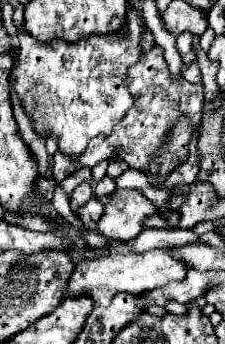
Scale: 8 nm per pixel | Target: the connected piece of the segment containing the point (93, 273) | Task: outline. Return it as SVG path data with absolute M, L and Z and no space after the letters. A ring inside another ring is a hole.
M168 248L150 250L146 254L110 254L92 258L88 262L80 262L80 266L74 268L74 272L68 278L68 294L64 298L78 298L88 296L94 304L108 306L110 300L120 294L142 294L146 290L160 288L172 280L182 280L188 272L188 266L182 262L176 262L172 254L168 254Z

